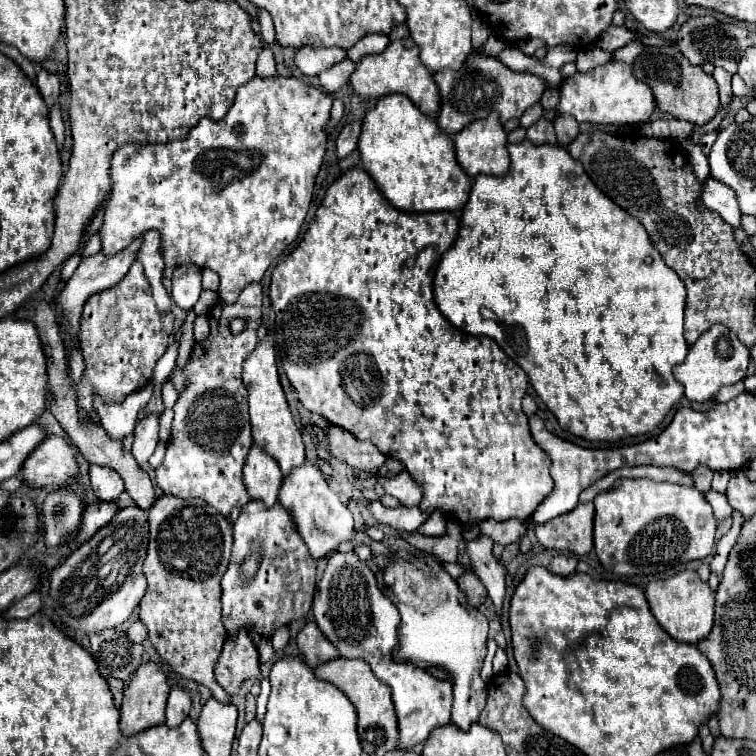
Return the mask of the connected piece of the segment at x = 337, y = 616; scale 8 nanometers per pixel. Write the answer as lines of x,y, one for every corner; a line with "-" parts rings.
335,552
331,554
325,574
317,586
313,600
313,616
319,630
329,638
329,642
339,650
343,658
363,658
369,662
373,674
391,686
393,704
399,724
399,750
409,750
415,744
425,742
435,726
443,726
451,718
451,682
437,680
425,670
393,660
393,650
397,648
397,628
399,610
397,606
379,590
377,578
371,568
359,560
355,552

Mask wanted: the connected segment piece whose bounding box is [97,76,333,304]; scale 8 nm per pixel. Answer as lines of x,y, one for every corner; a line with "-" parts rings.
275,76
275,78
251,78
245,86
241,86
237,90
235,102
229,110
229,114
221,120
221,122
213,122
211,118
201,118
201,122
197,122
197,126
193,126
193,130
189,132
189,138
185,140
177,140
177,142
169,142
169,144
155,144
155,146
123,146
117,150
117,154
113,154
111,160
111,196
107,200
105,212
103,212
103,224
99,228
99,238
101,238
101,252
107,256
117,254
119,250
123,250
125,246
129,246
129,242
133,242
133,238
137,234
143,234
147,230
155,230
159,232
161,238
161,256
165,260
165,266
177,268
181,264
195,264
199,268
209,268
213,272
219,274
219,298
223,300
223,304
233,304
233,300
239,298
239,292
251,284
251,282
259,282
265,274
265,270
269,268
269,264
273,262
273,258
281,256
285,252
285,248
297,238
301,224
307,216
309,204
311,204
311,196
313,196
313,186
315,186
315,176
321,168
323,156
325,156
325,148
327,148
327,124
331,118
331,104
333,104
333,96
325,94
309,84
305,84
299,78
285,78
285,76

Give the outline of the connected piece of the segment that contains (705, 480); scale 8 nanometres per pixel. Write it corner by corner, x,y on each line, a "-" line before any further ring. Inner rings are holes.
697,466
697,470
693,470
693,480
695,480
695,488
705,495
707,490
711,488
711,478
713,478
715,470
709,470
707,466

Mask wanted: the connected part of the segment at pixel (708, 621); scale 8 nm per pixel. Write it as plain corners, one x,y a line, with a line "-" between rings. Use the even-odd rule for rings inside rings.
683,570
667,580
653,580
645,588
647,602
651,606
653,616
661,624
661,628
667,630
667,634
673,640
681,640
685,644
697,644
699,640
707,638
713,628
713,604
715,594
707,586
707,582
701,582
695,570

